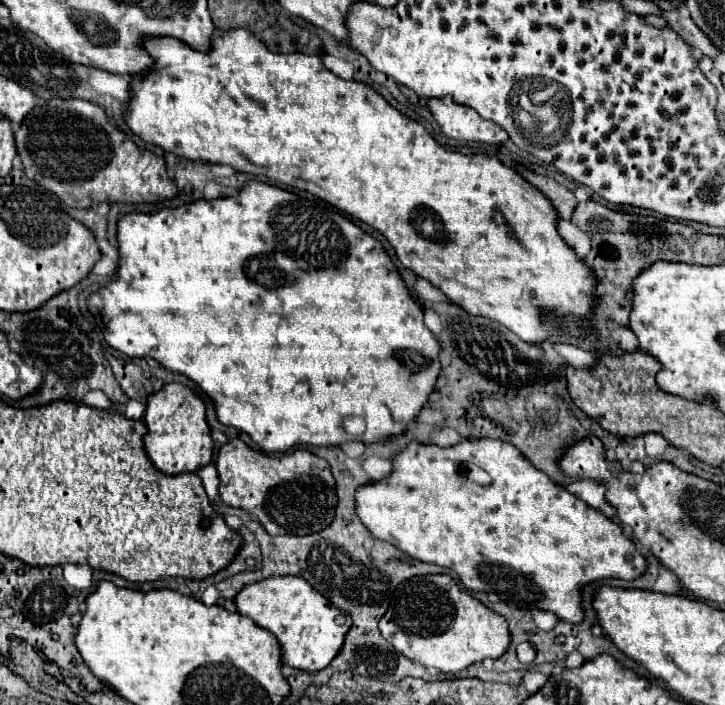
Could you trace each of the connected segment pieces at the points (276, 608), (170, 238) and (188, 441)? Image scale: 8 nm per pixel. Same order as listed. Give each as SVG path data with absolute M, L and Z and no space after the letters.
M270 576L248 584L236 594L234 604L242 616L252 618L256 626L276 636L284 664L306 672L322 670L332 662L332 658L342 648L344 636L352 624L352 618L346 612L338 610L302 576Z
M252 180L246 182L234 196L216 200L196 200L178 208L162 208L154 214L120 214L116 224L116 240L120 254L116 278L100 290L96 290L86 300L88 310L94 316L98 328L102 330L106 342L126 356L154 358L166 370L188 376L214 402L218 420L222 424L246 432L252 438L252 442L256 442L268 454L286 452L286 448L292 448L294 444L346 444L350 440L350 434L344 430L346 416L360 416L366 422L364 434L356 436L356 440L362 442L378 442L402 434L406 424L414 420L418 410L426 404L428 394L434 390L440 372L440 344L424 326L422 306L414 302L414 298L410 296L406 284L402 282L396 266L384 252L382 244L364 230L360 230L356 224L352 224L348 218L344 218L344 214L328 202L322 202L320 212L320 200L310 202L294 192Z
M166 384L158 392L150 394L146 402L144 422L148 428L144 436L144 448L160 472L176 476L184 472L196 472L212 462L214 442L206 424L206 408L190 388L182 384Z

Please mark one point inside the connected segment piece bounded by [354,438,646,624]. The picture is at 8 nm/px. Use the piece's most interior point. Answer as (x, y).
(523, 537)

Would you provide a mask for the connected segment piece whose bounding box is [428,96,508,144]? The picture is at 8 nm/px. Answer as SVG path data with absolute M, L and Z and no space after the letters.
M450 96L430 98L428 108L448 138L500 144L508 134L490 120L482 120L472 108L456 104Z

